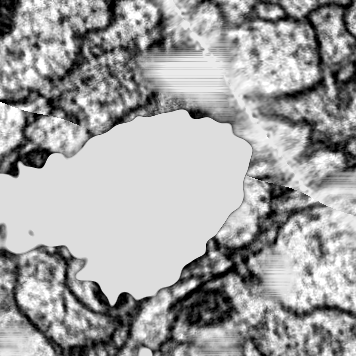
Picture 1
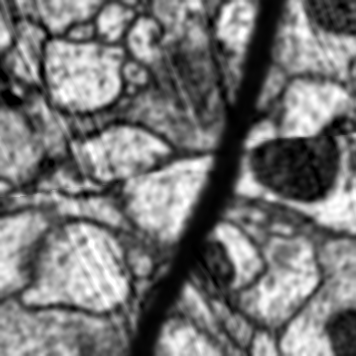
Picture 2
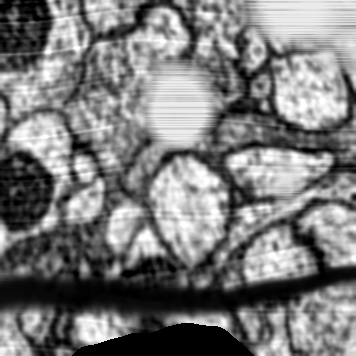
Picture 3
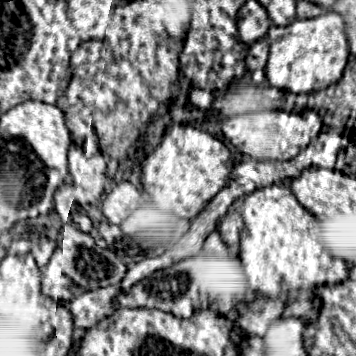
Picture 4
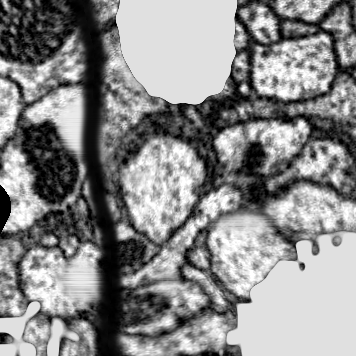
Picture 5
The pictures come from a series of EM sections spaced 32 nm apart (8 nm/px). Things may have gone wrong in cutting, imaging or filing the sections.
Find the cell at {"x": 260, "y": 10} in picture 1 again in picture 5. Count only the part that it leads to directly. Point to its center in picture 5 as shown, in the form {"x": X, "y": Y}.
{"x": 291, "y": 28}

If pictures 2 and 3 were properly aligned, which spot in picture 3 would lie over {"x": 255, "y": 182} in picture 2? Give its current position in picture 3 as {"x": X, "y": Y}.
{"x": 47, "y": 214}

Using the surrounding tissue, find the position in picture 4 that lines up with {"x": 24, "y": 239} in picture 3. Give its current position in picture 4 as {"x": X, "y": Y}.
{"x": 23, "y": 220}

